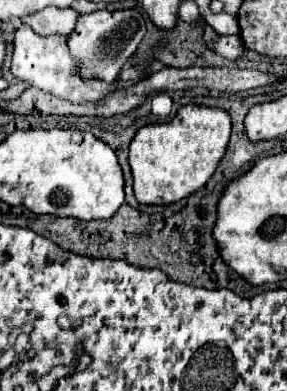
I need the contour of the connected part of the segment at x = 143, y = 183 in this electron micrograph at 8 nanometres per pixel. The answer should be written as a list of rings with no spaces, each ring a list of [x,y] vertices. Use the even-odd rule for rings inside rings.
[[[187,104],[179,108],[179,112],[167,122],[139,128],[129,146],[129,164],[137,202],[171,204],[205,186],[225,154],[229,134],[229,114],[221,108],[201,104]]]

